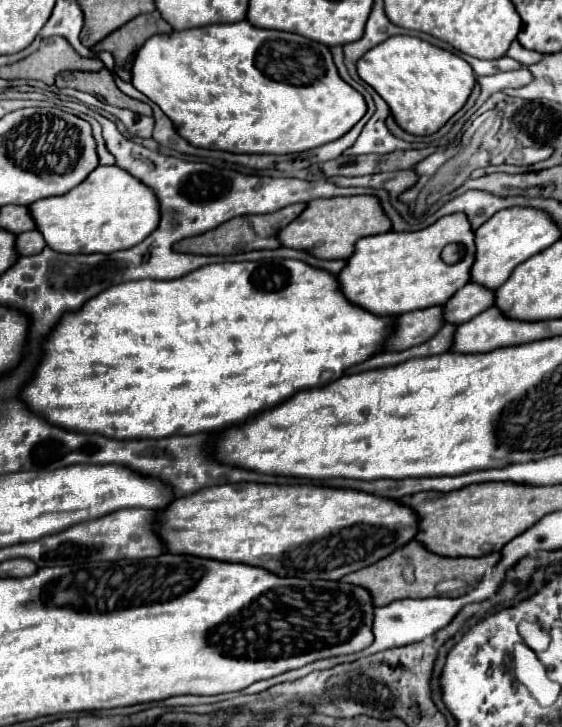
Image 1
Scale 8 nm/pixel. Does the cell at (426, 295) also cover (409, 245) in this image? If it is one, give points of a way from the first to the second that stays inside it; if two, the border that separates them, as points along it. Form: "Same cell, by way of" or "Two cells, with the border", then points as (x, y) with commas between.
Same cell, by way of (435, 284)

